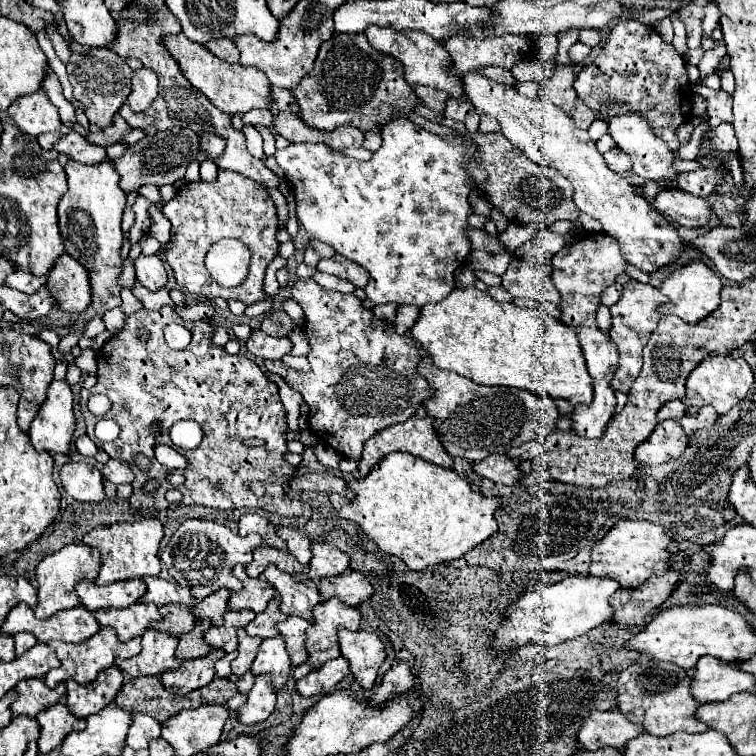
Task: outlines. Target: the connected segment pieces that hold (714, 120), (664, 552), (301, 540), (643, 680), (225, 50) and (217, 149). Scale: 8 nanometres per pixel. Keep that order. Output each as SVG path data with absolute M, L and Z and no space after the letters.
M698 85L698 95L708 101L708 121L710 127L718 127L721 123L733 123L733 99L726 91L712 91L706 85Z
M622 519L618 525L614 525L608 531L608 535L602 541L598 541L592 547L590 575L610 577L610 579L618 581L620 587L634 589L634 587L642 585L642 581L646 581L650 575L658 575L668 569L666 557L670 555L668 545L672 543L672 539L674 539L674 535L668 529L654 525L650 521Z
M280 527L278 531L278 537L282 537L288 545L288 553L294 555L298 559L298 563L302 565L308 565L310 559L312 559L312 553L310 553L310 539L296 531L296 529L290 529L290 527Z
M646 661L634 663L628 669L624 669L618 677L618 711L624 713L628 721L634 721L644 727L646 733L656 737L666 737L676 731L684 733L702 733L706 731L706 725L702 725L698 719L694 719L694 713L698 709L698 701L690 697L690 675L692 671L678 669L676 665L662 663L662 661Z
M224 37L224 39L214 39L204 43L206 49L210 49L210 53L214 53L218 59L226 61L226 63L238 63L238 49L234 49L232 39Z
M202 133L200 135L200 147L204 153L208 153L210 159L218 157L224 151L224 145L226 145L226 141L222 141L222 137L218 137L214 133Z

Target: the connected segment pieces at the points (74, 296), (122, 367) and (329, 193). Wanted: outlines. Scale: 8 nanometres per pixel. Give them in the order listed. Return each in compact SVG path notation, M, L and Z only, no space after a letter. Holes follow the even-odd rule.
M66 253L48 273L46 289L66 313L82 313L90 305L90 279L86 277L86 269Z
M162 307L160 311L142 309L130 315L124 329L96 351L96 385L92 389L81 390L79 402L87 427L86 434L112 459L124 461L130 467L134 465L132 455L136 453L144 453L152 459L152 467L148 471L138 471L134 467L134 493L128 501L138 501L138 509L168 509L170 505L164 497L164 493L172 489L172 485L166 481L168 471L154 457L155 444L166 443L172 449L180 451L188 461L188 467L180 471L186 477L186 483L180 485L180 491L184 495L182 501L236 501L236 507L252 503L252 511L260 513L262 517L268 511L286 517L310 517L312 507L308 503L290 499L288 481L292 477L292 465L284 461L284 455L288 451L288 423L286 409L278 395L278 385L274 381L268 381L260 367L244 353L230 355L224 351L224 347L216 347L212 343L212 335L214 327L210 323L182 321L172 307ZM138 323L144 323L144 327L152 333L150 341L138 343ZM170 323L184 323L190 329L192 341L186 349L174 351L166 345L162 331ZM92 393L104 393L112 401L112 409L102 419L114 419L120 425L120 437L116 441L100 442L96 437L95 427L100 417L96 417L87 408L87 401ZM180 419L194 419L200 423L204 435L198 449L186 451L170 441L168 431ZM154 423L160 425L156 437L150 430ZM248 433L258 433L258 437L264 439L264 445L246 447L244 439L248 439ZM150 479L158 481L160 487L156 495L152 495L152 499L140 499L140 489Z
M394 119L386 127L388 129L382 129L384 143L372 153L370 161L338 155L322 143L298 143L278 149L276 161L292 183L298 199L296 217L306 233L370 273L370 281L364 287L368 299L376 305L410 303L422 307L442 301L454 289L454 273L472 251L466 235L468 215L472 213L468 197L474 187L484 187L488 173L482 167L478 145L470 143L466 133L460 133L466 141L448 141L408 119Z

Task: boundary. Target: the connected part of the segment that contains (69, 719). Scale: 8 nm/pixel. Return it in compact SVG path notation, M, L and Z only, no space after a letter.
M62 703L54 705L54 709L46 709L46 713L40 713L36 721L40 725L40 739L38 739L40 753L50 753L64 741L68 733L86 728L85 719L76 719Z

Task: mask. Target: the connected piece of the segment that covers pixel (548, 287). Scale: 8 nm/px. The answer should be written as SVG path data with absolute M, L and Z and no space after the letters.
M538 231L530 241L526 241L524 245L520 245L514 253L512 253L512 261L506 269L506 273L502 275L502 287L512 295L512 297L528 297L534 301L550 301L554 305L560 303L560 295L552 283L552 269L550 269L550 261L554 257L554 253L558 249L564 247L564 237L550 233L550 231Z

